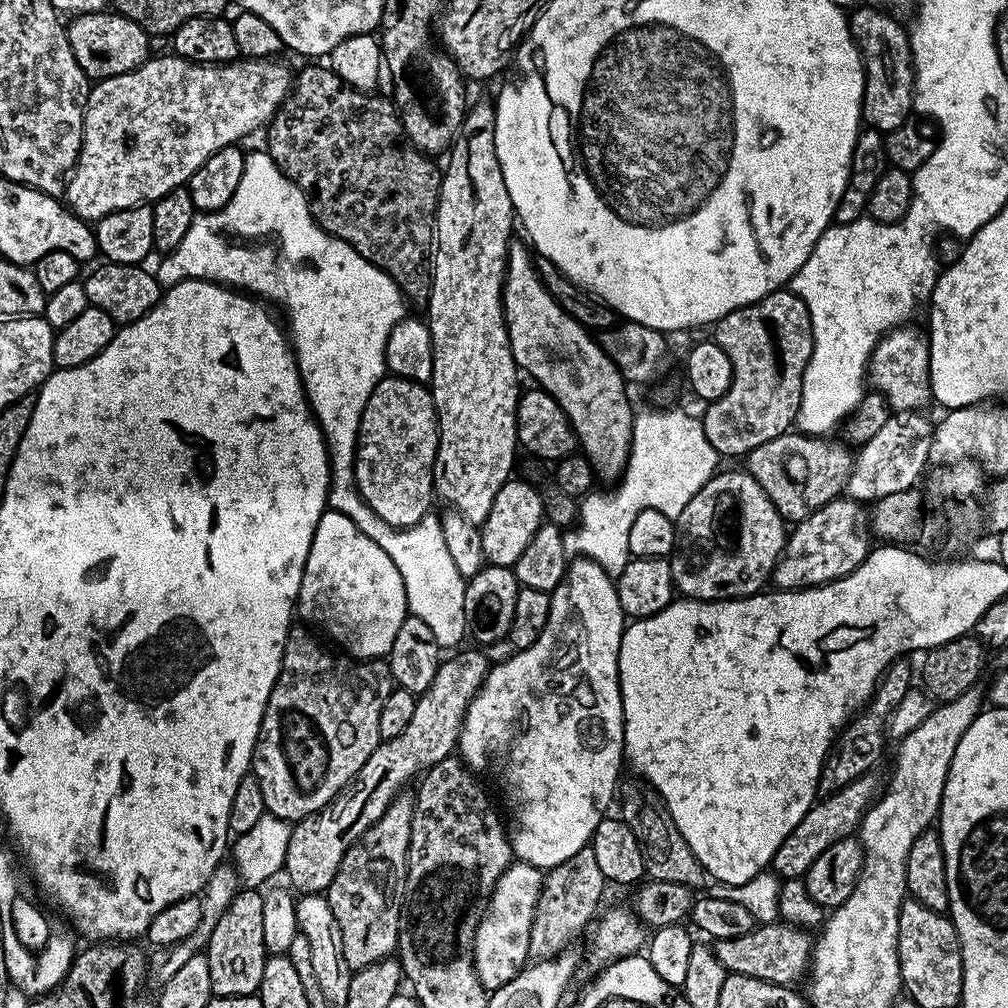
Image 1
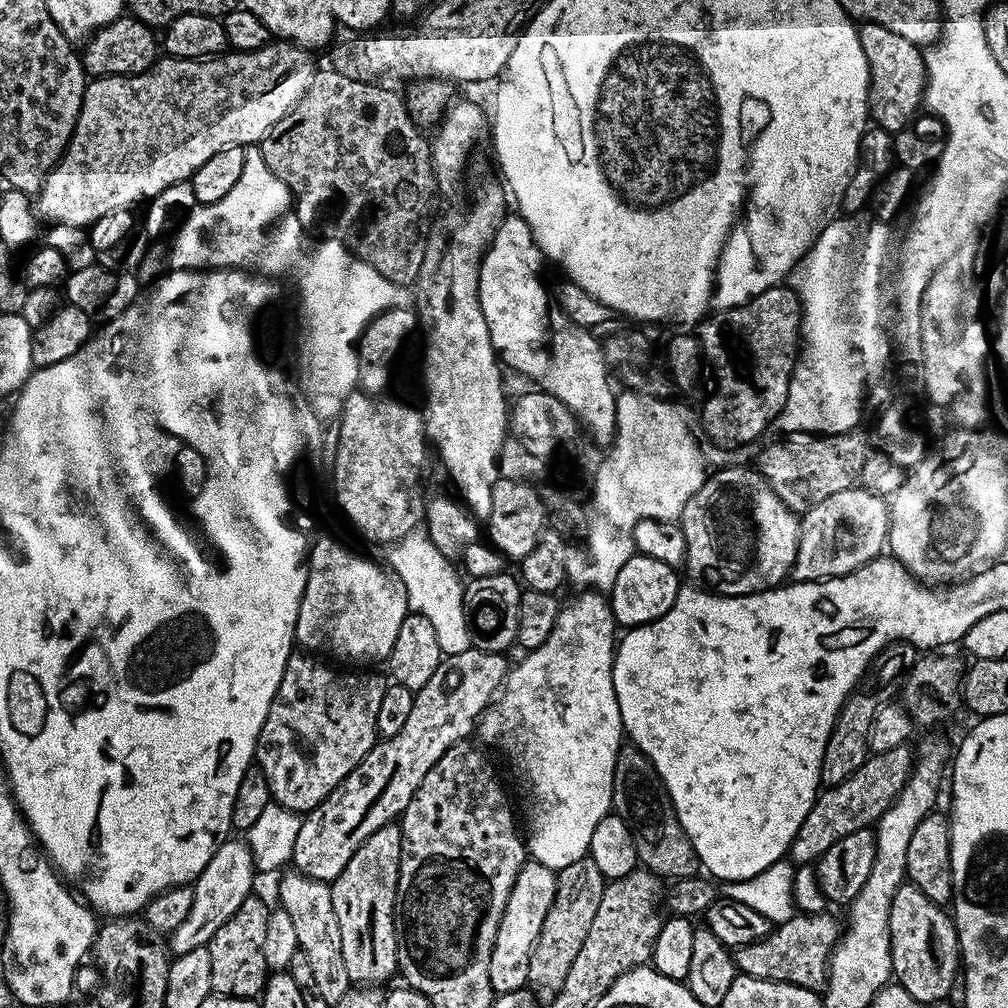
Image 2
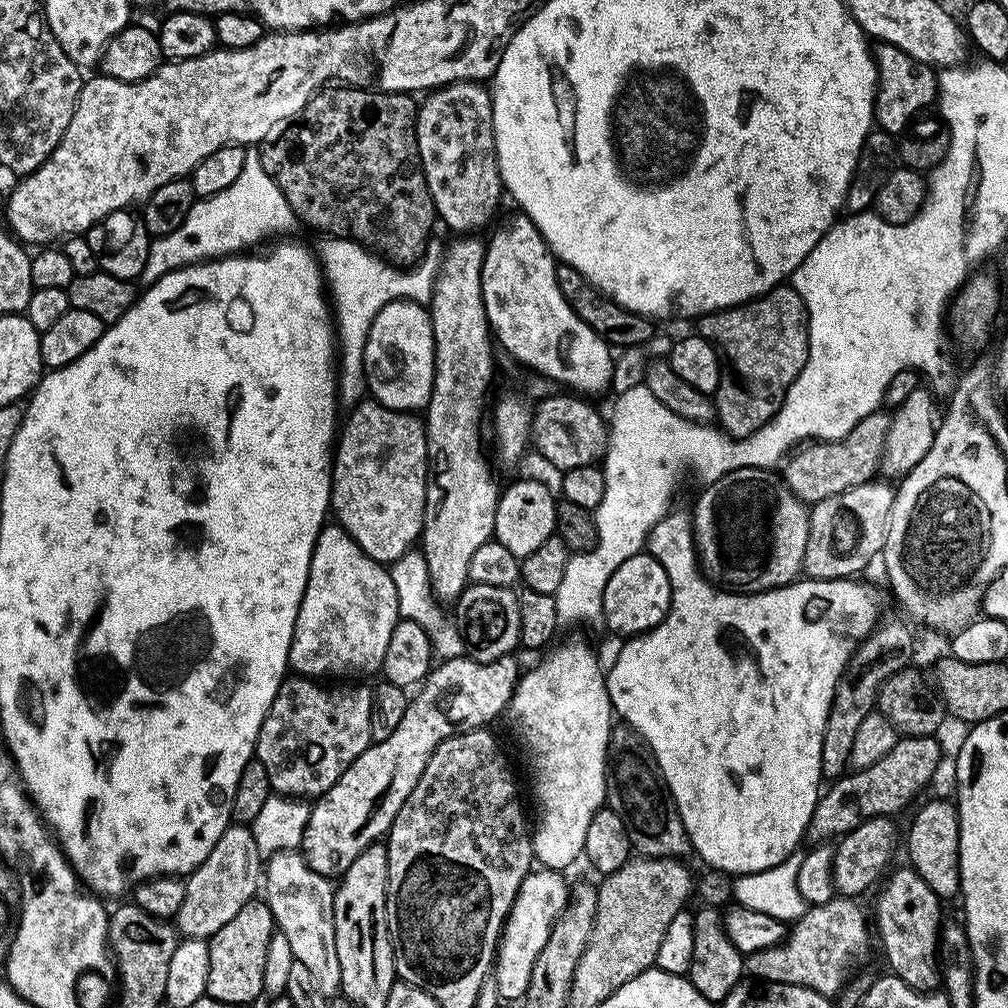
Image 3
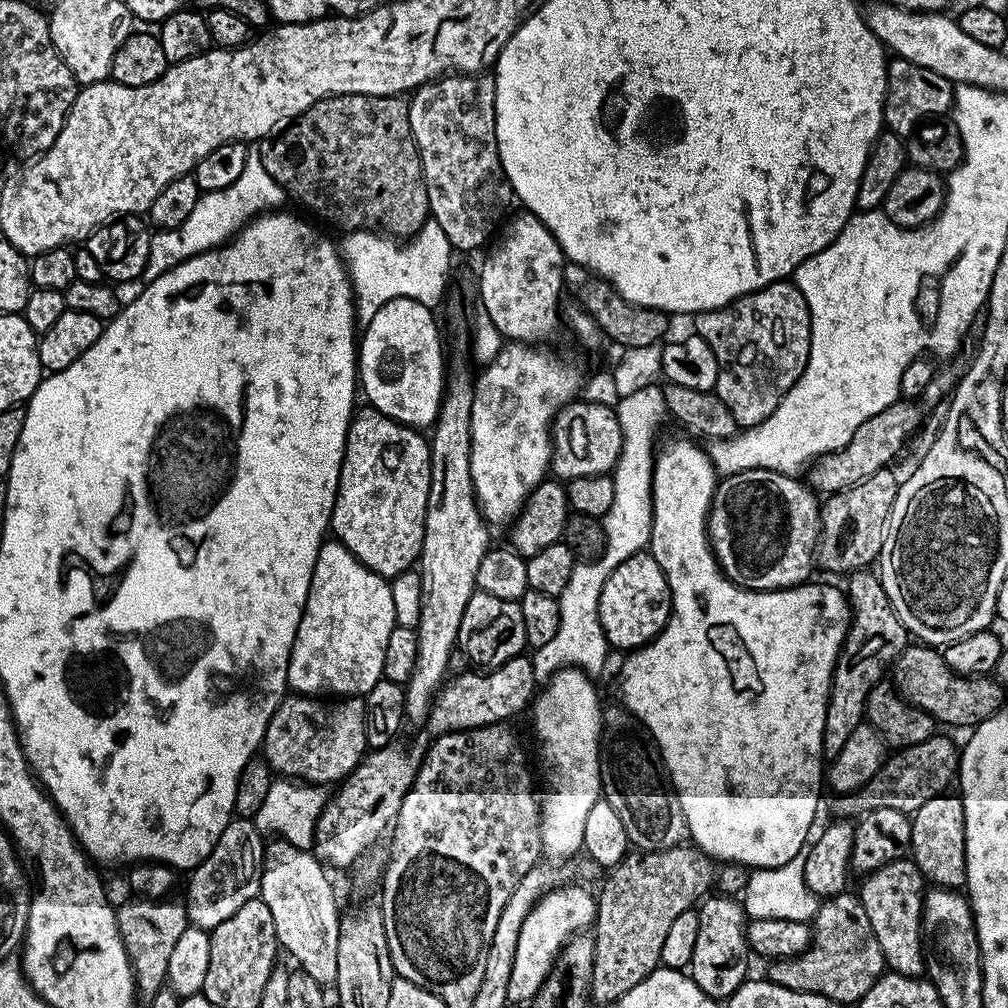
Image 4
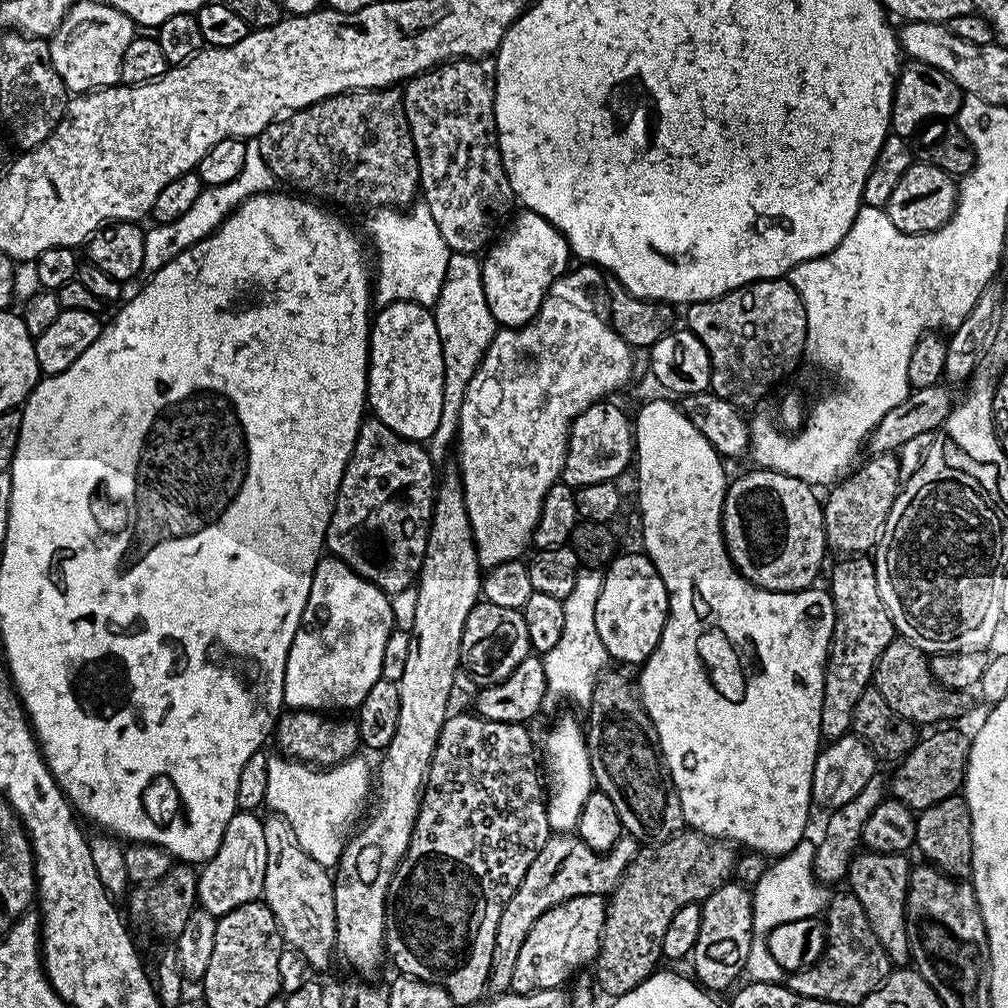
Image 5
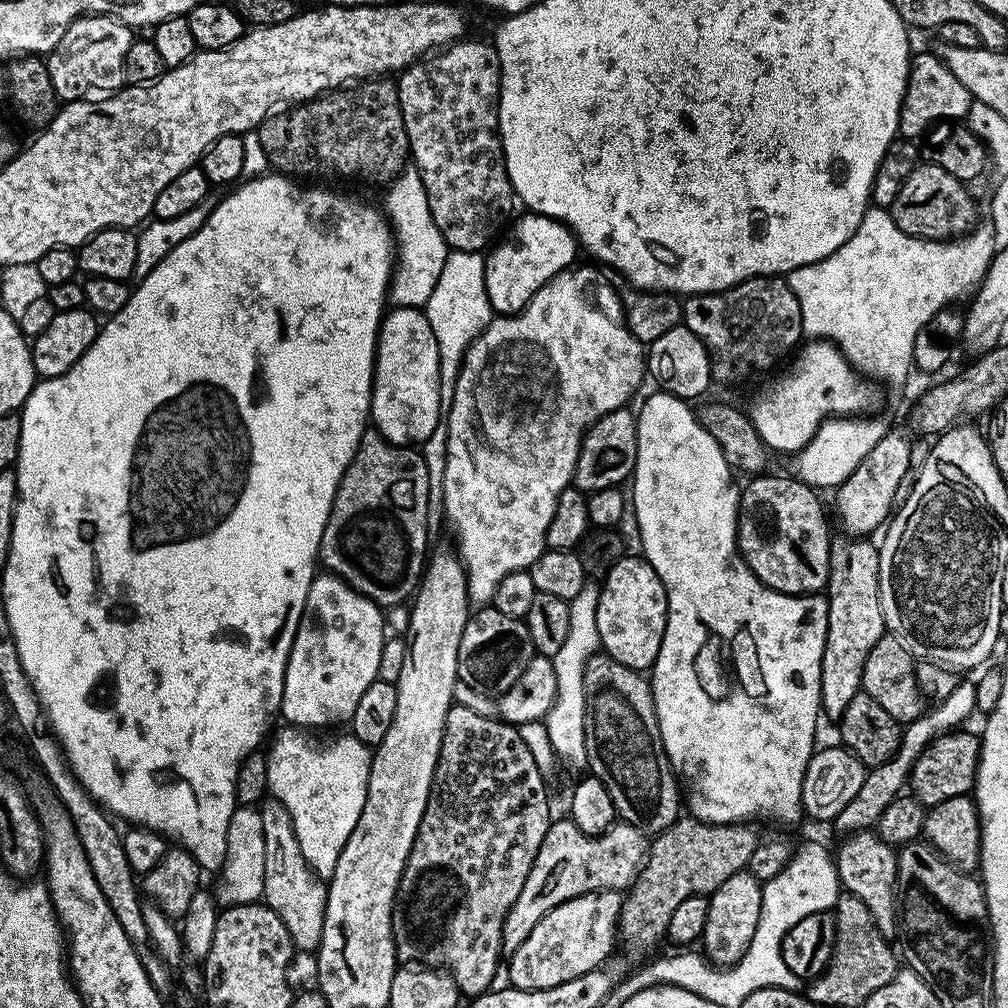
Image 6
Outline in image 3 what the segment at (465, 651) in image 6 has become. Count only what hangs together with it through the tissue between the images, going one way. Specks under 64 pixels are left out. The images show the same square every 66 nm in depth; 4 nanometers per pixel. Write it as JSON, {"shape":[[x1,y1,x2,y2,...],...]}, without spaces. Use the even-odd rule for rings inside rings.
{"shape":[[469,583,464,589,460,599,454,604,456,608,454,624,473,660,489,664,491,660,517,651,515,648,520,644,519,601,519,595,512,588]]}

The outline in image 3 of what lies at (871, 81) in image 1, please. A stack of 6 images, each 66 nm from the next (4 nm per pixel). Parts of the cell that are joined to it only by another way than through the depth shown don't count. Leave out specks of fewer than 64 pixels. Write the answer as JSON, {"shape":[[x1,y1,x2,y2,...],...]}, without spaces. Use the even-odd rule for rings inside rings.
{"shape":[[877,43,874,48,876,62,876,107,874,120,879,131,900,134,913,123,923,108,938,100,938,72,930,64,923,64,898,46],[912,120,912,121,911,121]]}

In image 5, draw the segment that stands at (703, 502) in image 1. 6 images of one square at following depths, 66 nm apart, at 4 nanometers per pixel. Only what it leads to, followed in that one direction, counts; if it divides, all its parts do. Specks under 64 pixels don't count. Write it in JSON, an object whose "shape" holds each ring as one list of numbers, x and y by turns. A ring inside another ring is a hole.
{"shape":[[756,468,752,472,744,472,737,480,733,479,724,494,724,509,722,510,722,534,724,545,728,551,728,557,732,559,732,565,739,570,750,583,757,588,765,588,771,592,803,592,805,588,813,587,820,576,820,567,824,564,824,552,829,551,828,539,824,533,824,509,821,497,816,497,817,489,813,485,802,482,793,476,787,476,781,472,772,472,769,468]]}

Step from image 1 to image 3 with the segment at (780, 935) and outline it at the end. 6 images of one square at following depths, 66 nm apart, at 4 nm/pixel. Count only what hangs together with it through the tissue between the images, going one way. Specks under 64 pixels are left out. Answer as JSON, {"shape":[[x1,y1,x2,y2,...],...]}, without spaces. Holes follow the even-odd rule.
{"shape":[[837,895,830,902,825,904,813,904,805,907,804,913,799,920,791,925,790,931,782,942,770,946,766,950,747,953,744,961,745,973,753,981,765,984,785,984,786,986,802,986,806,990,814,990,818,994,829,998,836,998,849,987,853,979,852,971,856,968,856,963,867,954,874,944,868,941,870,936,870,920,864,917,864,912,860,909,859,899]]}

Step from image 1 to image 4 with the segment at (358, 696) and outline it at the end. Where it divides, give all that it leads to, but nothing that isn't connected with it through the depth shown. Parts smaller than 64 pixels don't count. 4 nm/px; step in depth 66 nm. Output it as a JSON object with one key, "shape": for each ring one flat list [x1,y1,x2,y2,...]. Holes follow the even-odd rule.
{"shape":[[288,694,277,708,272,709,272,717,264,731,262,755,273,773,281,777,306,784,329,786,348,777,364,759,367,748,363,699,327,700]]}

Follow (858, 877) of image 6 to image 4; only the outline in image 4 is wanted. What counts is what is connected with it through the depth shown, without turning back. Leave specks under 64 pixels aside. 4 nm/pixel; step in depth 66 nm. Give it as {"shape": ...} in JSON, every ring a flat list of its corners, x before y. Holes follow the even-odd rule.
{"shape":[[905,858,867,873,863,880,864,885,858,888,858,895,870,918,874,938,878,938,878,946,882,946,885,965,900,976,923,977,926,972,926,957,920,924,924,920,924,875,912,859]]}

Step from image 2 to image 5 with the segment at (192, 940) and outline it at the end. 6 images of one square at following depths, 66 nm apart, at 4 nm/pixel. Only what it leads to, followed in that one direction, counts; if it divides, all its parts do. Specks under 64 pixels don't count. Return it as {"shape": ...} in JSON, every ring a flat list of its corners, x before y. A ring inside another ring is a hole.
{"shape":[[237,810,222,834,218,854,199,869,196,898,199,907,217,918,252,900,260,900,266,882,266,838,262,835,263,819,256,812]]}

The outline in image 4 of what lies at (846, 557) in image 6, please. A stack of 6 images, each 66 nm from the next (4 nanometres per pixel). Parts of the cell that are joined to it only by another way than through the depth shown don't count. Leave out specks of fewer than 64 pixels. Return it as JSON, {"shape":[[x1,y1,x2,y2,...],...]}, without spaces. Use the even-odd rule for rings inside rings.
{"shape":[[861,570,847,577,846,595,850,605,850,623,844,638,844,647,832,671,832,685,828,691,826,726,822,730,824,756,833,758,849,741,854,728,865,723,866,698,875,684,885,679,892,663,908,647,910,637,900,619,892,613,890,598,882,586,879,575,872,570]]}

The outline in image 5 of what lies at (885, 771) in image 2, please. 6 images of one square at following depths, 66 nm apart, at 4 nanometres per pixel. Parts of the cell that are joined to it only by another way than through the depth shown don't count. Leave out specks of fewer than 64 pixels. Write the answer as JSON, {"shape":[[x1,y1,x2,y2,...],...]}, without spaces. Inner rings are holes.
{"shape":[[940,726,935,729,933,736,917,739,916,745,906,753,904,759,895,765,896,773,890,776,890,792,895,799,900,800,907,808,919,814,930,806,942,802,942,798,950,798,961,791,964,782,964,771,968,765,969,733,959,732,956,726]]}

